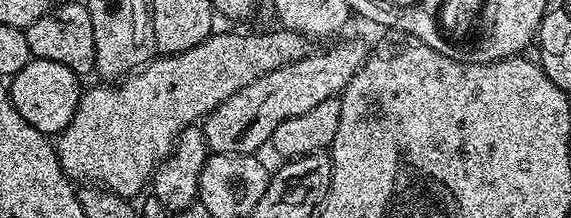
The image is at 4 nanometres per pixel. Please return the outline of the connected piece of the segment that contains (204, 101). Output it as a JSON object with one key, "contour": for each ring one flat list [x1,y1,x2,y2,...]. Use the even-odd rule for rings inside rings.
{"contour":[[276,27,270,33,220,33,214,31,210,33,207,39,203,39,203,43,199,43,195,47,191,47,191,51,183,51,182,53,166,53,164,55,154,56,153,60,147,65,142,65,140,69,129,74,120,83,97,83,94,89,86,88,81,95,81,101,77,104,77,110,73,116,73,122,64,129,64,131,56,138,55,148,57,150,57,158,61,160,61,166,65,172,65,176,77,183,96,183,98,186,104,187,111,193,118,193,120,197,133,199,133,196,140,191,141,188,150,184,153,172,156,171,158,164,165,160,170,153,173,152,174,144,177,136,188,127,188,125,197,125,202,119,208,117,209,112,215,107,219,107,219,103,226,101,231,95,235,95,235,91,239,91,243,87,247,87,258,77,267,75,271,71,275,71,284,65,291,63,299,63,299,59,308,57,311,52,310,38,304,37,301,33,296,33,284,27]]}

